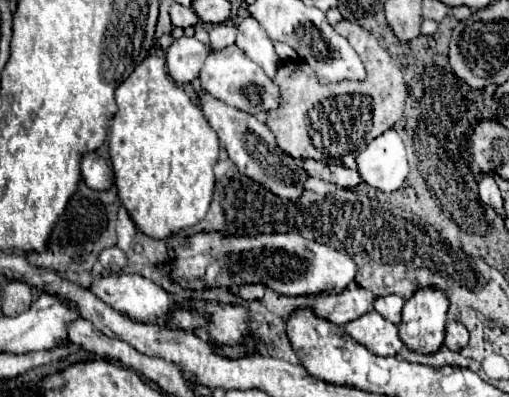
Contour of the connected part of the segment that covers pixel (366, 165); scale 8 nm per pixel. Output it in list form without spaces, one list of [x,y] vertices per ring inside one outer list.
[[[393,129],[375,137],[355,161],[363,181],[383,193],[397,191],[407,177],[405,145]]]

